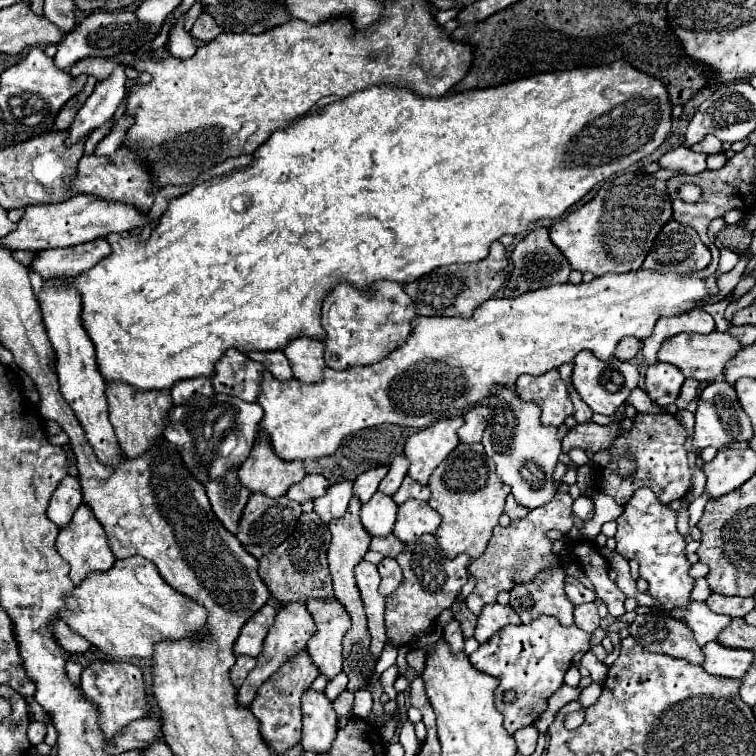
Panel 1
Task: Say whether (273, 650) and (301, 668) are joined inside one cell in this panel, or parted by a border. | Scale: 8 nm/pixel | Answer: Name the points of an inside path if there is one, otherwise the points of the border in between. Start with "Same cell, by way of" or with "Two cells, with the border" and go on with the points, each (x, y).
Two cells, with the border (250, 708), (254, 699), (256, 699), (258, 689), (280, 667), (283, 667), (284, 663), (290, 662), (292, 659), (297, 658), (302, 651), (307, 650)

